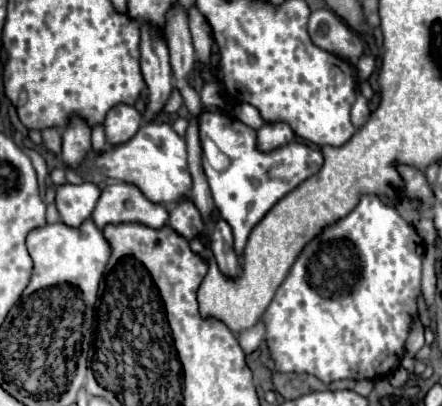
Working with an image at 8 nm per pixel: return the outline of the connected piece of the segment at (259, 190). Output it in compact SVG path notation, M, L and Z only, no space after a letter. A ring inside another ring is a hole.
M205 111L203 113L203 133L215 141L215 145L231 159L231 167L223 173L211 169L207 159L203 159L205 177L211 187L211 195L215 201L215 207L219 211L219 217L229 223L233 231L233 249L237 257L243 255L247 237L251 229L265 217L265 213L289 191L293 191L299 183L303 183L307 177L315 175L323 165L323 155L317 149L311 149L307 143L291 141L283 147L277 147L269 153L259 151L257 147L257 131L241 123L239 119L233 119L225 115L223 111Z

